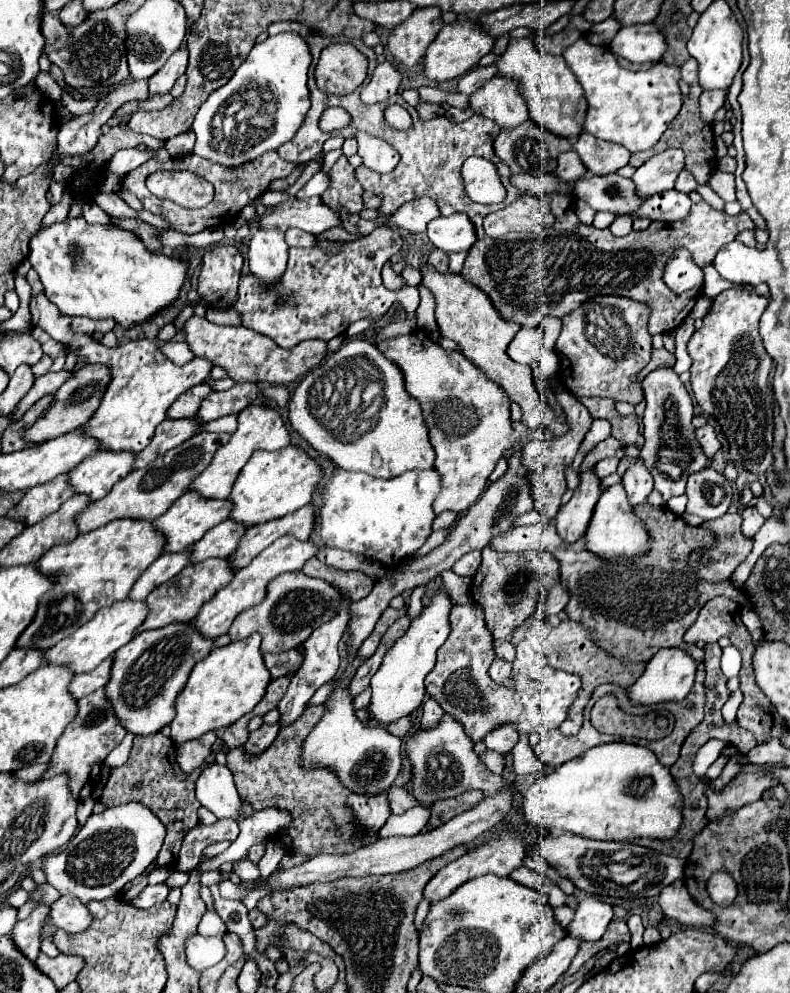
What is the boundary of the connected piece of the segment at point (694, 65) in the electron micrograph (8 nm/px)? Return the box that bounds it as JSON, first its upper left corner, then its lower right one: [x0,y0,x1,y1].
[681,59,699,85]

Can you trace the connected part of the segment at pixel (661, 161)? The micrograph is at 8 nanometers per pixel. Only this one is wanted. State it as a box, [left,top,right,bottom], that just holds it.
[631,149,683,197]

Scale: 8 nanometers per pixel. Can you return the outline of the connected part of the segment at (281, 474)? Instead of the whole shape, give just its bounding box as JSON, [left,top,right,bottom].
[229,445,323,525]

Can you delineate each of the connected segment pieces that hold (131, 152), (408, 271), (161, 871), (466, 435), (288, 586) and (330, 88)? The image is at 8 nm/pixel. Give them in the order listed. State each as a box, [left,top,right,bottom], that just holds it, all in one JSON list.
[[106,149,152,175],[401,266,422,286],[148,867,174,885],[377,329,551,511],[229,571,349,653],[315,43,367,97]]

